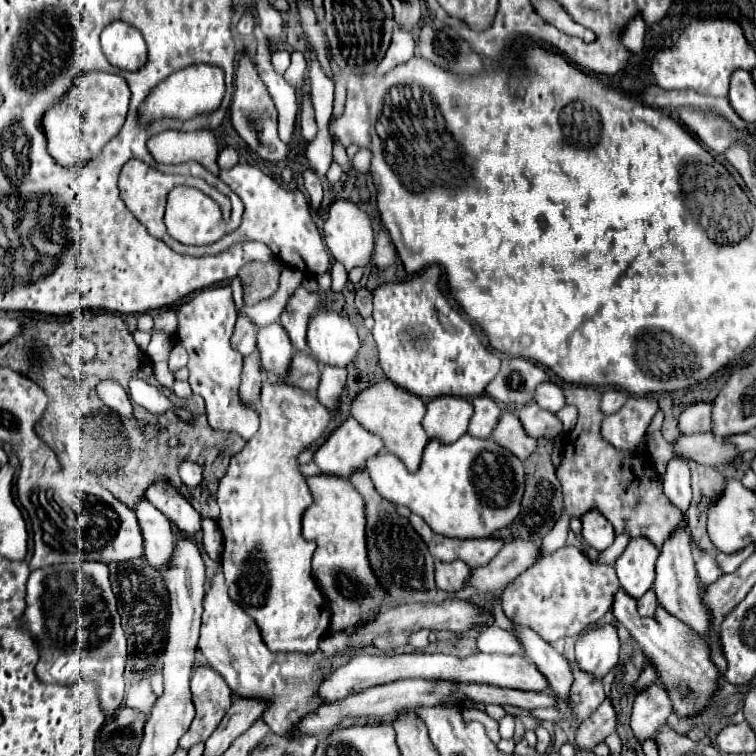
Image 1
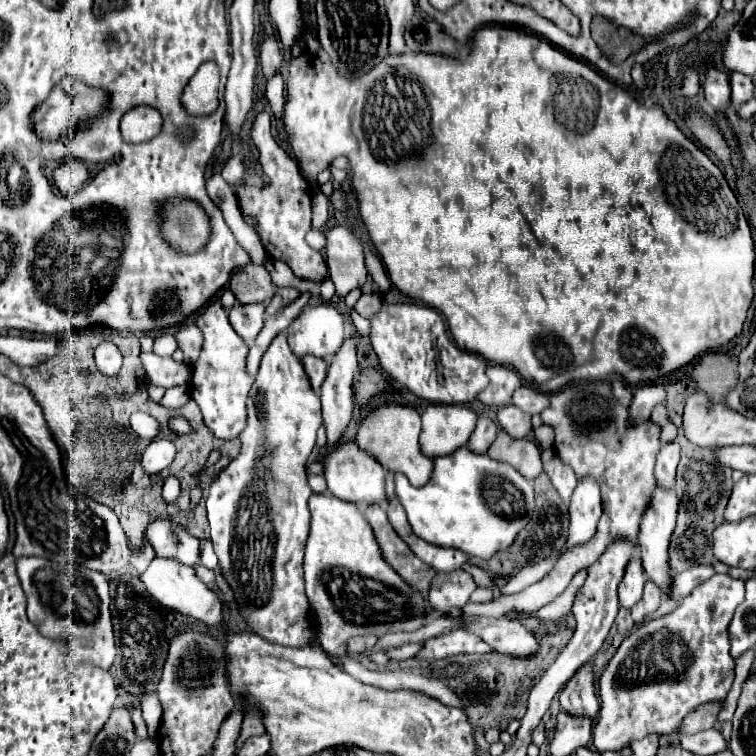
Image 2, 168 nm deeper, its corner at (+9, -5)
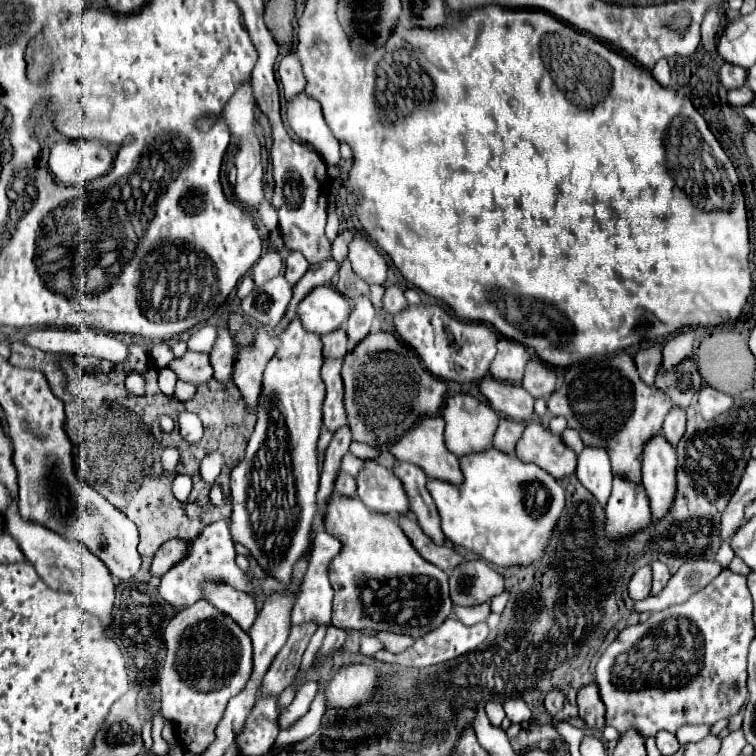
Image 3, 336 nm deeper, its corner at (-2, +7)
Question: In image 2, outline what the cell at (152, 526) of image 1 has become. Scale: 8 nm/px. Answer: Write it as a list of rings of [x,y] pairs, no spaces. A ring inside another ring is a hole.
[[[155,558],[149,568],[139,576],[145,584],[149,596],[163,604],[169,610],[175,610],[179,614],[191,616],[199,622],[203,622],[207,628],[219,628],[223,624],[223,602],[215,590],[211,590],[193,568],[185,568],[183,564],[173,564],[173,560],[161,560]]]

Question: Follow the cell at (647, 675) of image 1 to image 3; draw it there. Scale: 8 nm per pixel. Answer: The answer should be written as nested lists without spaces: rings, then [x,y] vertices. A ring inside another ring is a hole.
[[[724,568],[708,586],[704,586],[702,590],[698,590],[688,602],[684,604],[676,604],[670,606],[662,612],[654,612],[646,622],[628,626],[622,630],[622,634],[618,634],[618,638],[606,648],[606,652],[600,656],[598,664],[596,664],[596,684],[600,686],[600,696],[606,704],[606,726],[616,728],[620,734],[624,734],[626,730],[636,730],[640,732],[644,738],[652,738],[658,730],[668,730],[668,732],[676,732],[680,726],[684,724],[714,724],[722,718],[730,718],[734,716],[748,698],[748,690],[746,690],[746,656],[748,656],[748,646],[754,638],[754,624],[752,624],[752,596],[748,592],[748,584],[746,584],[746,576],[742,574],[734,574],[732,570]]]

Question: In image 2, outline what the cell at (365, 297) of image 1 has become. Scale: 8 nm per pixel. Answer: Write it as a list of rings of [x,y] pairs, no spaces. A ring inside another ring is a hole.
[[[363,294],[355,306],[355,310],[363,316],[363,318],[373,318],[383,306],[383,298],[379,294]]]

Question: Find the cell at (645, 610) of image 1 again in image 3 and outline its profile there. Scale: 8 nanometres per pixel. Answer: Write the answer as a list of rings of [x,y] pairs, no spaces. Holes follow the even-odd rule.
[[[654,562],[654,564],[652,564],[652,574],[654,574],[652,594],[656,594],[656,592],[660,592],[660,590],[668,584],[668,580],[670,580],[670,570],[668,570],[666,564],[662,564],[662,562]]]

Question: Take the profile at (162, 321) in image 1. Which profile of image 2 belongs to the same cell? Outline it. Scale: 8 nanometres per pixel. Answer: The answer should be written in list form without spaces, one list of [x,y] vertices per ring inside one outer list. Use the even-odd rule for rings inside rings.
[[[189,324],[189,326],[181,328],[181,330],[175,334],[175,338],[177,338],[179,348],[185,352],[185,362],[187,362],[187,364],[195,364],[197,358],[199,358],[201,346],[203,346],[201,330],[199,330],[195,324]]]

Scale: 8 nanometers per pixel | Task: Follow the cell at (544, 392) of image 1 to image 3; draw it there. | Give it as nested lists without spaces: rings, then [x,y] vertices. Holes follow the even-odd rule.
[[[532,358],[528,362],[528,366],[526,366],[522,388],[526,392],[530,392],[534,398],[548,400],[548,396],[556,390],[556,374],[554,374],[554,368],[548,366],[548,364],[544,364],[538,358]]]

